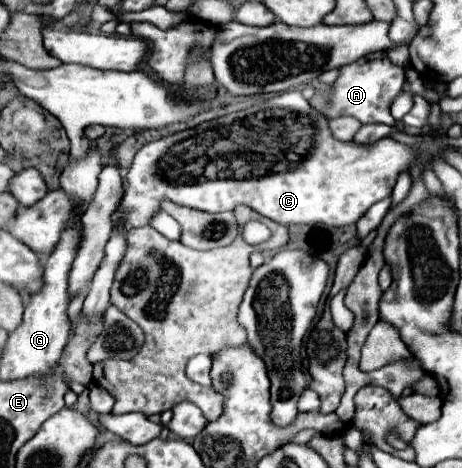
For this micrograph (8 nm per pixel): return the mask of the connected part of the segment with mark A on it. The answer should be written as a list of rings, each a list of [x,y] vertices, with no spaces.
[[[374,52],[370,56],[360,58],[358,62],[346,64],[340,68],[340,76],[326,92],[318,92],[310,98],[310,106],[318,110],[324,118],[332,120],[338,116],[352,116],[362,124],[388,124],[394,126],[396,120],[390,114],[390,104],[400,94],[404,84],[404,68],[390,62],[386,52]]]

